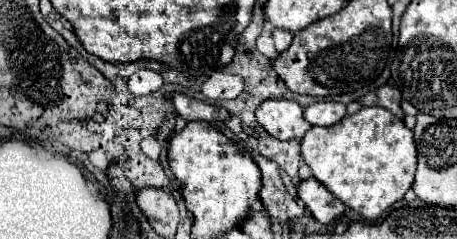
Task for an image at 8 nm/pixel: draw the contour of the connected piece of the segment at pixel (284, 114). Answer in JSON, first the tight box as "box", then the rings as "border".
{"box":[255,100,311,140],"border":[[[265,100],[255,116],[257,122],[279,140],[301,140],[311,128],[303,118],[303,108],[293,100]]]}

